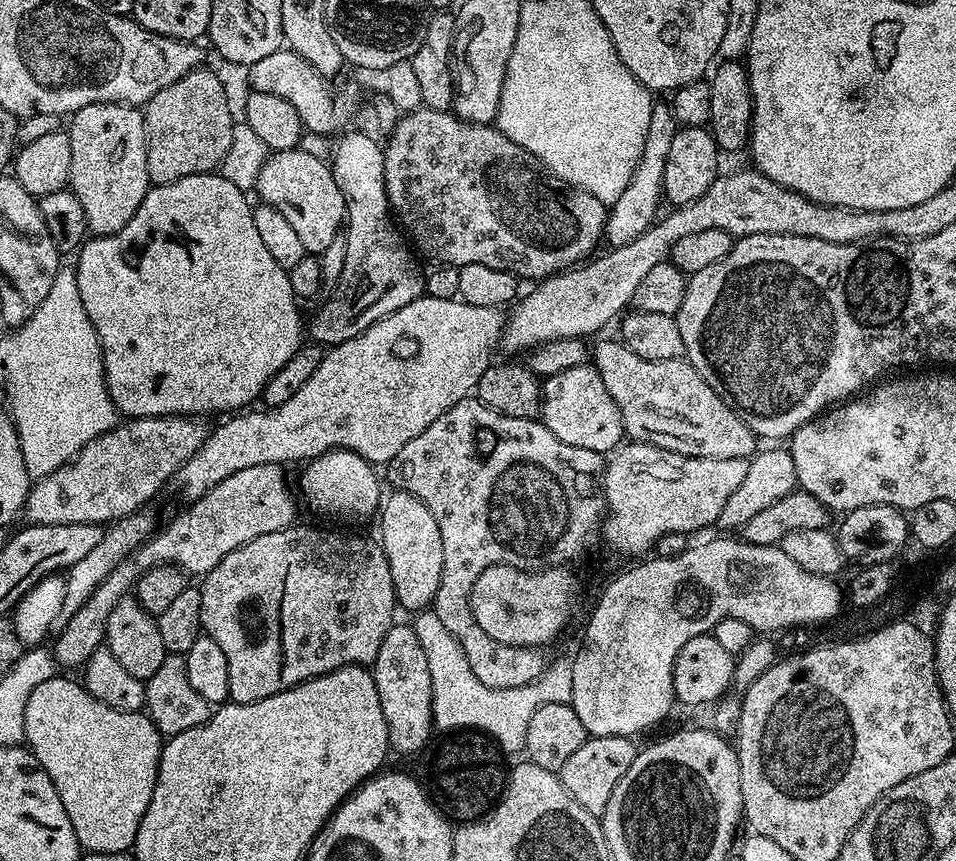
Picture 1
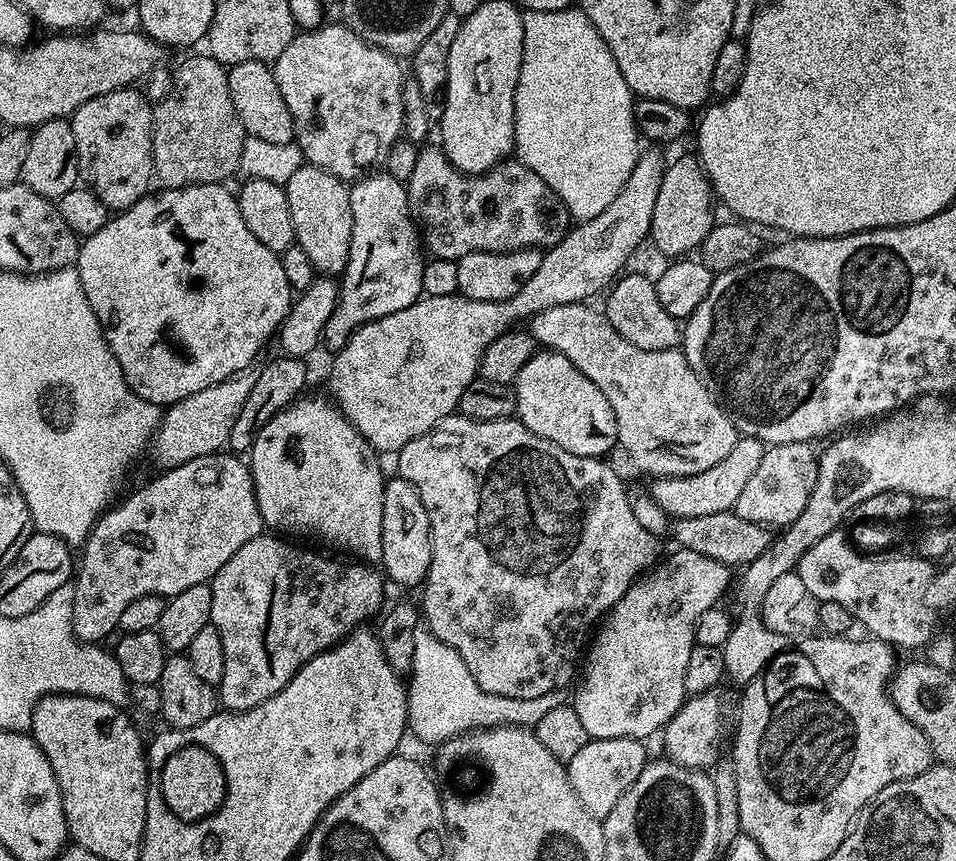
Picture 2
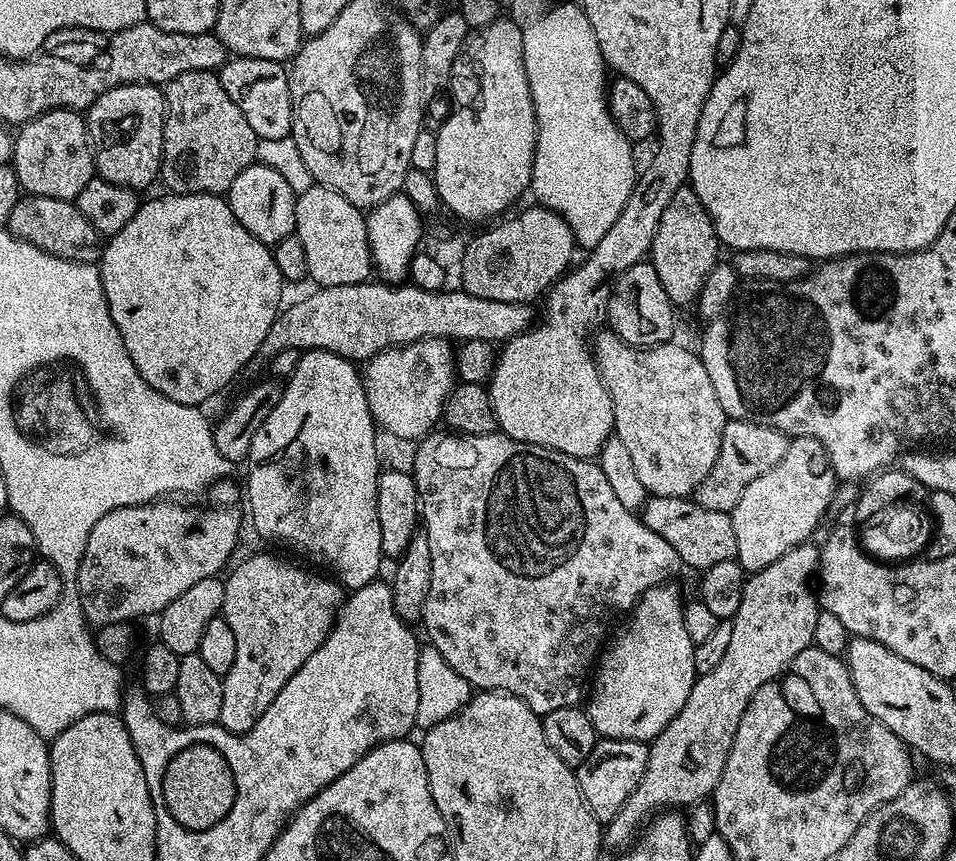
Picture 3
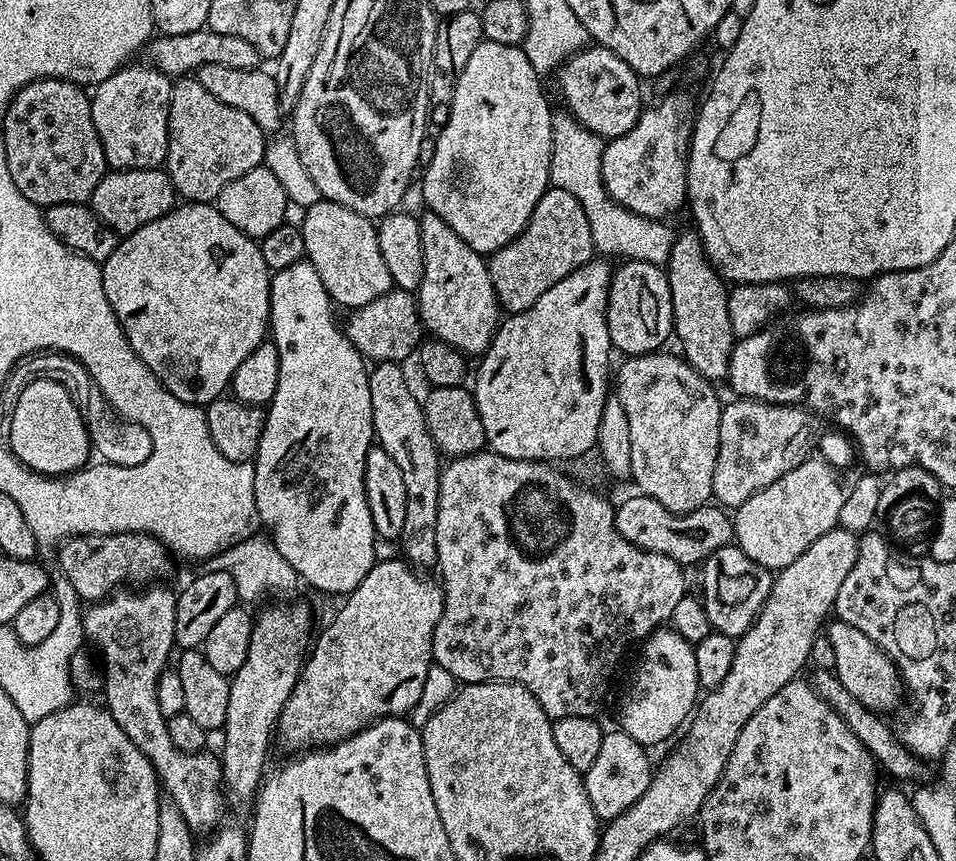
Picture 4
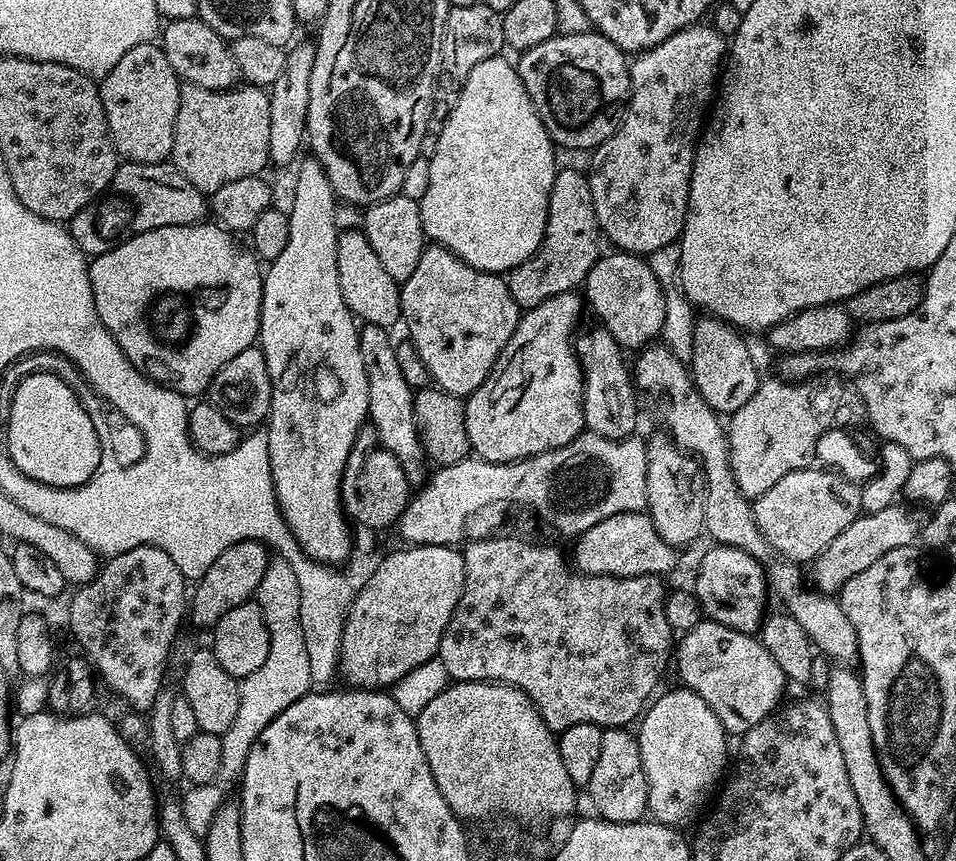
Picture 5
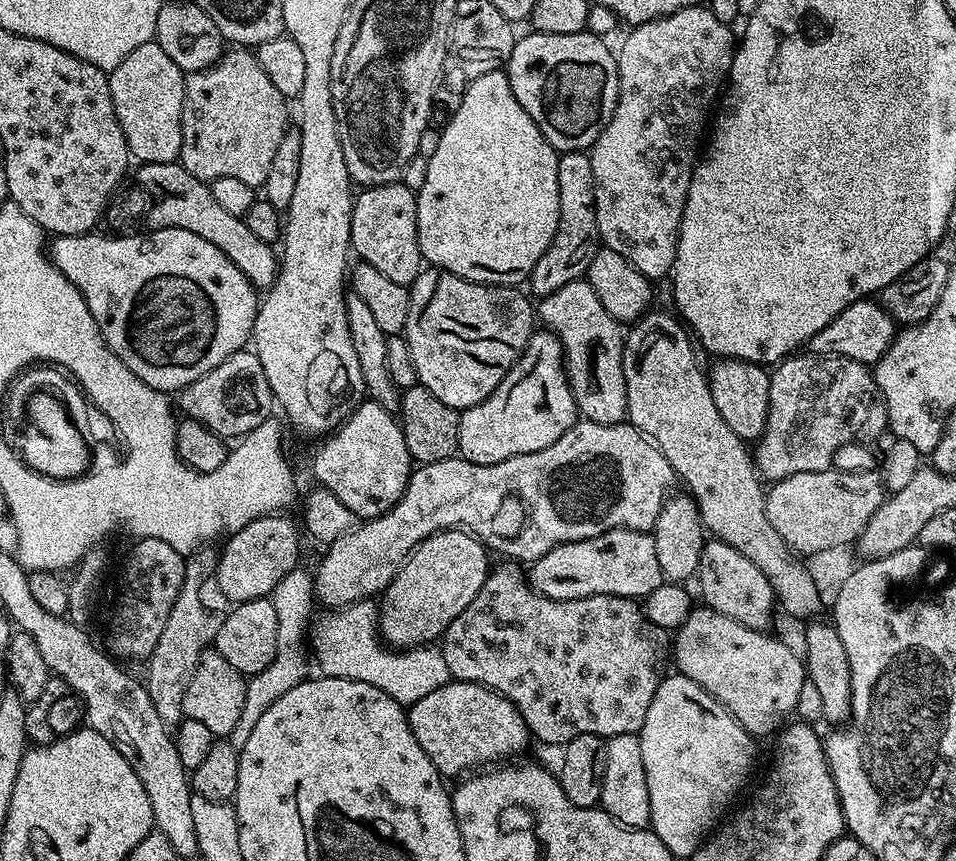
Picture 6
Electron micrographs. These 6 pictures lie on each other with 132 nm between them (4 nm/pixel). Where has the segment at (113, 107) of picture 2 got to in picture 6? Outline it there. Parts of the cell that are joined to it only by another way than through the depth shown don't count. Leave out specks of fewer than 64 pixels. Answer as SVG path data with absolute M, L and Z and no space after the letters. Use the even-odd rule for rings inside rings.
M157 44L130 50L108 77L114 114L122 126L131 159L140 164L179 161L182 150L182 98L186 73Z

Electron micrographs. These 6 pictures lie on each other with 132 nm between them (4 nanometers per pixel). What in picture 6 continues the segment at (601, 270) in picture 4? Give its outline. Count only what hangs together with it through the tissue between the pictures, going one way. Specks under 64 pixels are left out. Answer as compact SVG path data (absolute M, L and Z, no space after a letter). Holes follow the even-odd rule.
M536 330L528 339L524 353L502 378L499 386L482 402L460 412L458 452L463 459L475 464L506 462L506 458L514 458L518 454L534 454L534 450L546 450L546 446L558 442L558 438L562 438L562 434L566 434L566 430L570 430L577 419L574 394L568 385L568 374L564 371L564 347L556 333Z

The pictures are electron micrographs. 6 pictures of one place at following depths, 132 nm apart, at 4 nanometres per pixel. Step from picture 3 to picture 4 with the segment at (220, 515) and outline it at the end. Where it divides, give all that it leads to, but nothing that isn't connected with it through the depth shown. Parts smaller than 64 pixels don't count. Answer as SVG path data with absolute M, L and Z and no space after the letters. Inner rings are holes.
M119 532L109 536L69 536L59 545L59 575L74 586L76 595L84 602L104 599L117 586L129 580L132 586L148 586L168 572L170 553L163 542L145 532ZM116 584L116 585L115 585Z

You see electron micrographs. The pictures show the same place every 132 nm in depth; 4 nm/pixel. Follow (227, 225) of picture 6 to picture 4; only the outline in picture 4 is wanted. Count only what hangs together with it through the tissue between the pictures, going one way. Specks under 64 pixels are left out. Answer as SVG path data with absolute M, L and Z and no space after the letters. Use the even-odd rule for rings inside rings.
M163 167L147 168L146 170L137 168L109 170L98 182L98 186L94 186L94 194L90 201L94 214L98 214L98 218L102 218L102 222L106 226L110 226L121 237L129 236L134 230L142 230L142 226L146 226L146 222L154 222L154 218L162 218L162 214L177 207L177 204L176 187L172 185L172 179L168 177L167 171Z

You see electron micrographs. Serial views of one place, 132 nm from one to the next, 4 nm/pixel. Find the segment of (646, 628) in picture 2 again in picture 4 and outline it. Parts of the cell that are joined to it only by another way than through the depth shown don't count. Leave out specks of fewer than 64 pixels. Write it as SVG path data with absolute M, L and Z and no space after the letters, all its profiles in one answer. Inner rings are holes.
M670 626L656 629L643 641L640 650L640 661L632 672L628 693L620 704L618 728L619 731L630 734L634 742L653 746L652 744L660 744L663 740L670 739L672 735L675 737L685 727L702 689L697 663L694 662L695 647Z

